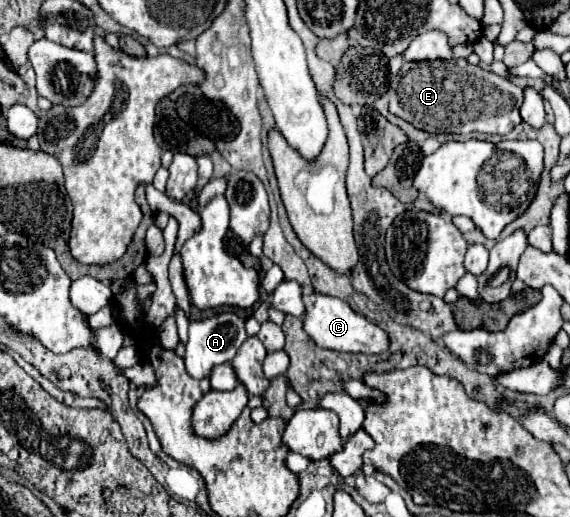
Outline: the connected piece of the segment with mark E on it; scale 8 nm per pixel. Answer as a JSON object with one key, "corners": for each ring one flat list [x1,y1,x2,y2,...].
{"corners":[[452,59,452,61,408,61,402,65,400,73,390,81,388,89,390,99,390,113,398,115,400,119,412,123,416,129,428,133,498,133,508,135,522,119,520,119,520,105,524,101,522,89,510,83,506,77,498,77,492,71,480,69,476,65,466,63,466,59]]}

